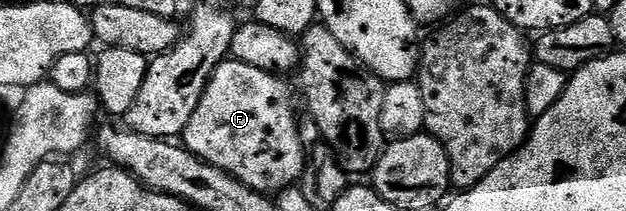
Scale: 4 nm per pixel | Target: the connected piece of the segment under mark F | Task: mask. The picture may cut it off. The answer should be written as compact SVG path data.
M233 60L221 62L212 72L204 88L204 96L200 96L200 104L196 104L192 120L188 120L188 128L180 136L186 149L194 151L213 166L227 170L246 186L266 192L281 192L293 187L306 171L308 146L302 141L300 118L294 115L294 94L282 78L285 77L281 73L252 68L252 64Z

